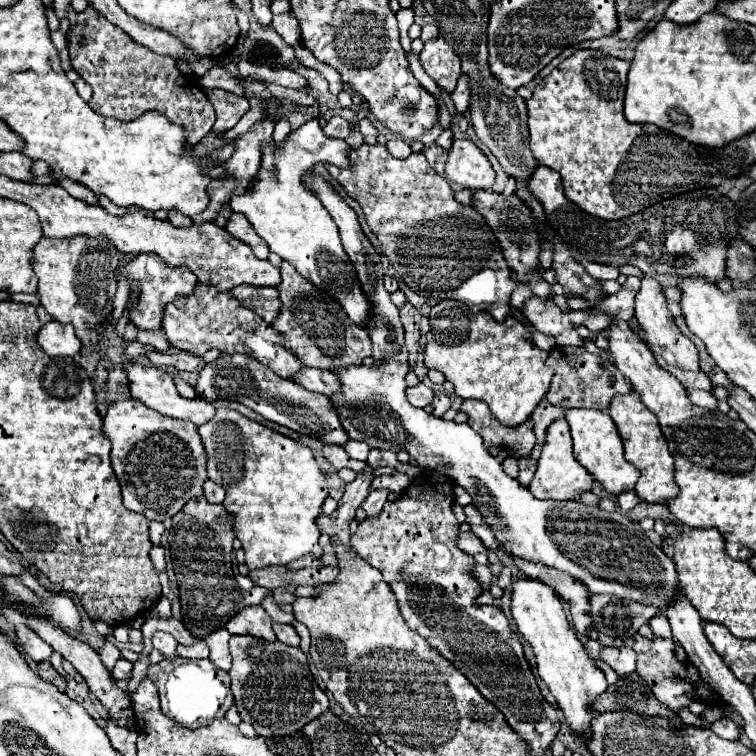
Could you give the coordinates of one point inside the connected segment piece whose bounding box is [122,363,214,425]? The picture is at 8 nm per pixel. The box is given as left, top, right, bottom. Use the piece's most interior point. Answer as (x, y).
(153, 387)

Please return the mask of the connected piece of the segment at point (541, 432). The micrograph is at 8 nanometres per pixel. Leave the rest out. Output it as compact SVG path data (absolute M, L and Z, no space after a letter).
M546 399L536 407L536 411L532 413L532 423L534 423L534 435L536 435L536 443L544 443L546 439L546 429L552 421L560 419L564 415L562 409L556 409L552 405L546 403Z

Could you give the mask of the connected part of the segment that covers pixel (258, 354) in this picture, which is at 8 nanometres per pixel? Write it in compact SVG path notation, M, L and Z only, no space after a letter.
M198 283L192 295L168 303L168 307L164 309L162 329L176 349L188 351L192 355L204 355L208 349L216 347L222 353L252 355L282 377L292 377L296 371L302 369L298 357L280 345L282 335L278 335L276 329L270 323L264 323L264 319L260 319L256 313L242 307L230 291L220 293L214 287Z

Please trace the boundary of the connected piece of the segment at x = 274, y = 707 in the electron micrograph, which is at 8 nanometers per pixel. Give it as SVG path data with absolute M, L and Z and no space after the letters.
M232 635L230 653L234 659L230 669L234 701L242 721L252 723L260 737L292 735L328 709L328 697L314 681L300 647L248 635Z

